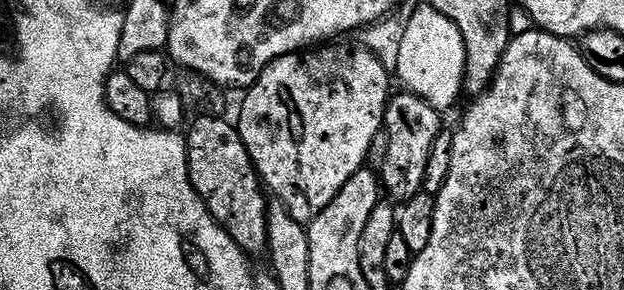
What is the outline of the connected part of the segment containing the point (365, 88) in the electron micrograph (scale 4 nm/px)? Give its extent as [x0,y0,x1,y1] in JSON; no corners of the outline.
[237,41,392,225]

